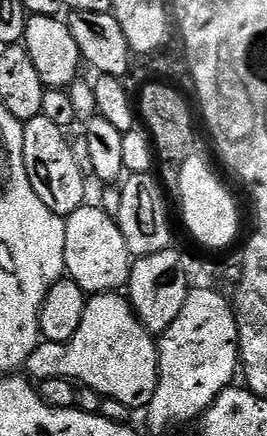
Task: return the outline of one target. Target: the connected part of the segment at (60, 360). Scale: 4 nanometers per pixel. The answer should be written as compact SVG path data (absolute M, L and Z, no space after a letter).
M116 292L93 294L85 301L78 332L68 342L41 341L24 361L23 369L37 383L51 378L80 381L81 387L95 390L101 399L144 408L155 392L156 352L153 335L138 321L127 297Z

